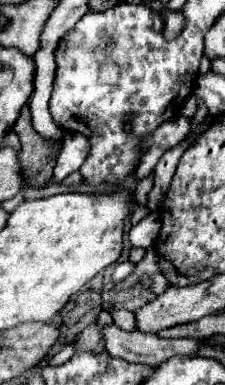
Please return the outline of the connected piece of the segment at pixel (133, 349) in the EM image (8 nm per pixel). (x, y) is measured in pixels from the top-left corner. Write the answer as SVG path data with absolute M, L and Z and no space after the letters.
M116 325L106 327L104 337L106 349L112 357L144 365L158 365L174 355L196 355L196 351L206 345L198 339L162 339L154 333L128 333L118 329Z

